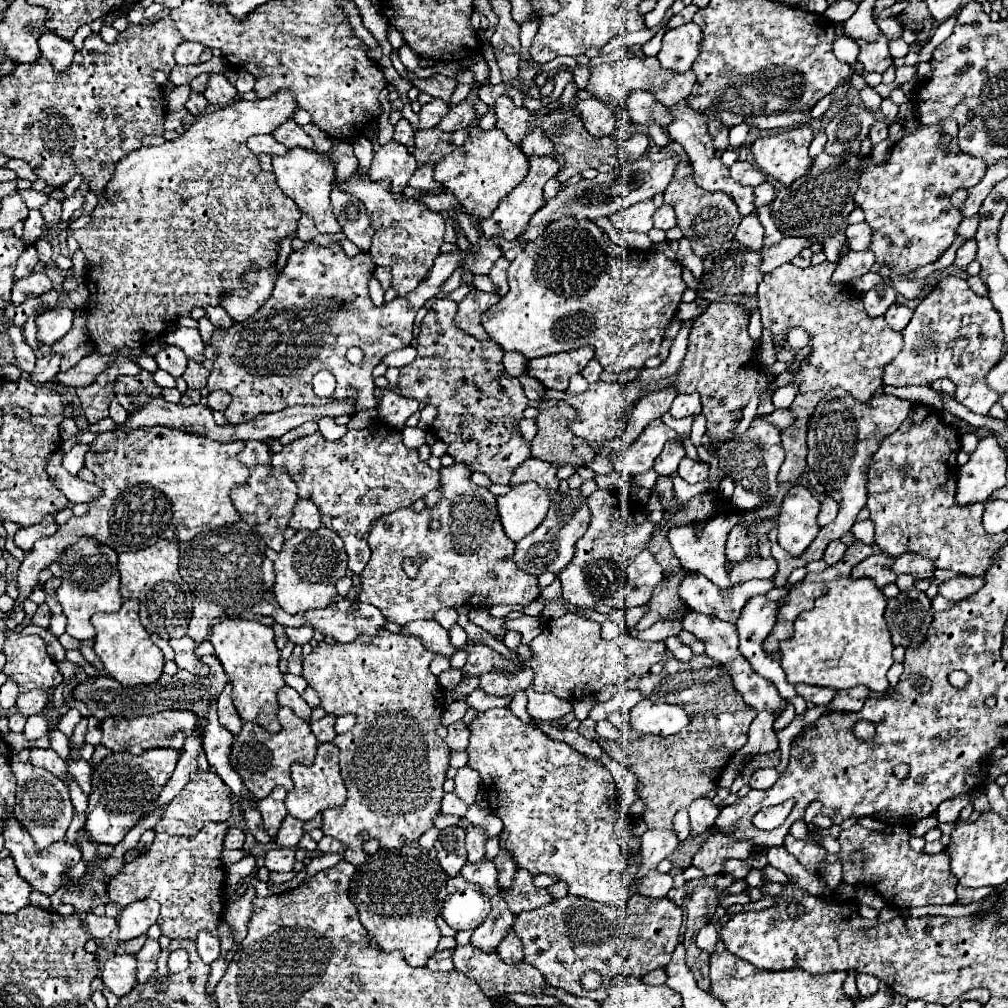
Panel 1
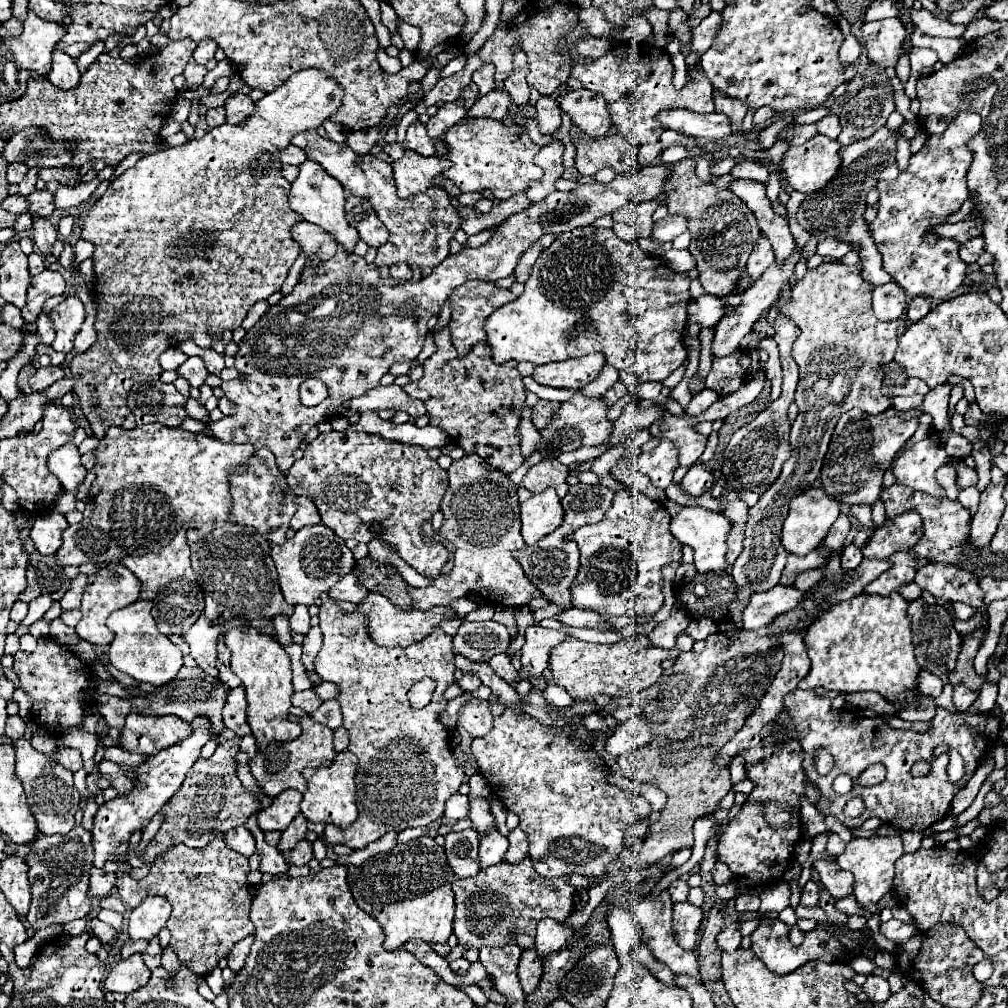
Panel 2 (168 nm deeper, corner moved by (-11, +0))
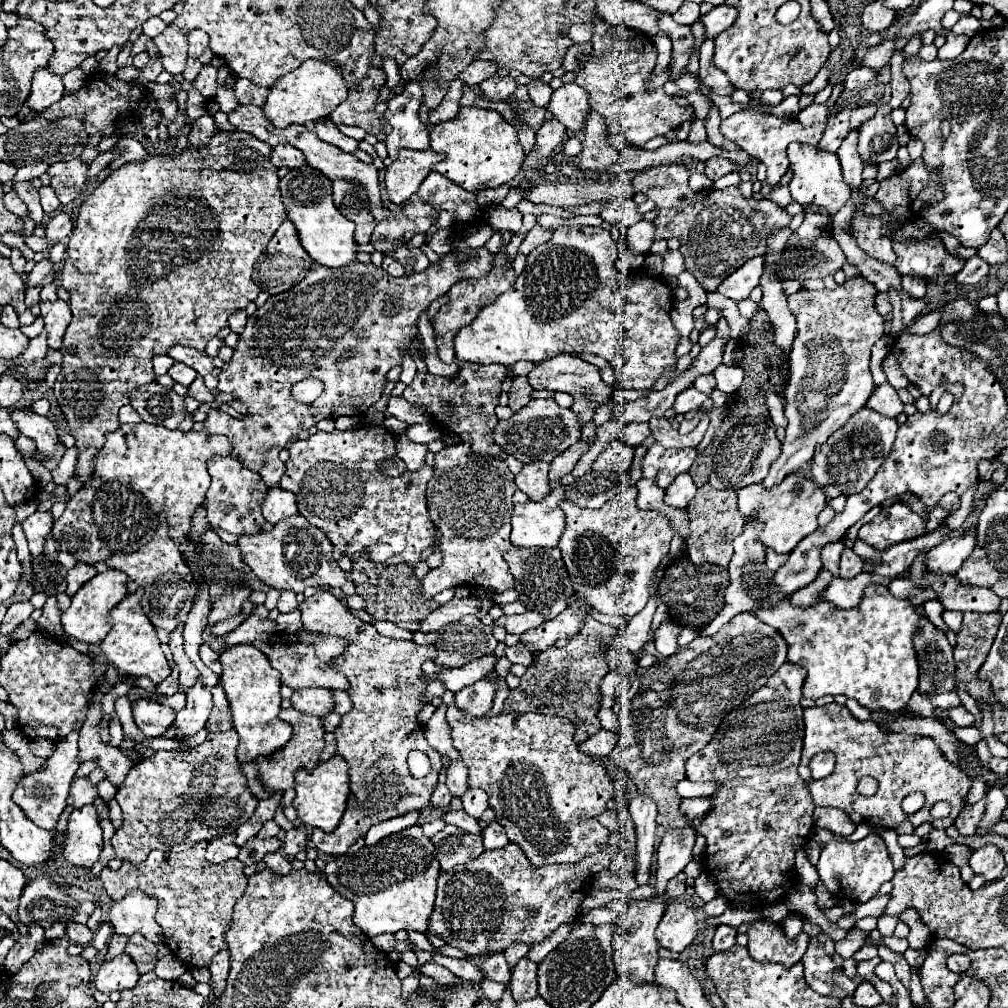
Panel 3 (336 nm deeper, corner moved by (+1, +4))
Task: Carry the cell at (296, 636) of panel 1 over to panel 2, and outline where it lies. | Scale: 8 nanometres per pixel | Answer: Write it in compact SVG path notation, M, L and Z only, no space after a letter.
M297 604L293 616L289 618L289 622L291 622L291 630L295 630L295 632L299 632L299 634L307 634L309 628L311 628L309 620L311 620L311 616L309 616L309 608Z

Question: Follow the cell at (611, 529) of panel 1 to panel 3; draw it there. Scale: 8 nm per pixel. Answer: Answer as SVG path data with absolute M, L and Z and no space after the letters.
M631 486L607 500L599 510L577 508L565 500L559 504L565 512L565 530L559 540L559 550L563 552L563 562L573 584L573 596L583 598L593 612L629 618L641 612L647 604L651 576L669 552L673 532L667 518L651 510L639 510L635 498L637 488Z

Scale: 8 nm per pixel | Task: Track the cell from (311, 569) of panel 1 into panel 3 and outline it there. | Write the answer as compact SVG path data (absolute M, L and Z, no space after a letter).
M301 514L281 520L273 532L259 532L253 536L239 536L239 548L243 560L257 574L257 578L275 590L293 590L301 594L309 586L335 586L347 596L355 594L355 584L347 580L345 572L333 560L333 544L319 532L319 528L307 524Z

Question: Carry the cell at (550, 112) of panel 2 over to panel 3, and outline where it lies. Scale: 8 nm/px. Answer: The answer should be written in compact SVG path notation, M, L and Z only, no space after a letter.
M537 78L537 80L531 80L531 82L527 84L527 88L529 88L531 102L533 102L535 106L539 106L539 108L547 108L547 106L549 106L551 92L553 92L549 84L545 84L545 82L541 82L541 80Z

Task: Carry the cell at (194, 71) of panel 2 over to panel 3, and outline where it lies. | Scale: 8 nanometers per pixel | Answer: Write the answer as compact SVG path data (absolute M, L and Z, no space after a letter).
M167 26L157 38L153 38L159 54L161 54L161 64L167 72L171 74L181 74L183 68L185 68L185 62L187 62L187 32L179 32L179 28L171 28Z

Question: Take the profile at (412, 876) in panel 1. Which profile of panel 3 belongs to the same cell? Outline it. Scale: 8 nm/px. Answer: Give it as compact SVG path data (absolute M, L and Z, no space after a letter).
M419 826L391 834L371 848L363 846L355 854L339 856L327 862L325 868L327 882L333 886L333 890L353 900L353 920L369 938L403 928L427 934L439 872L441 868L435 858L435 846Z

